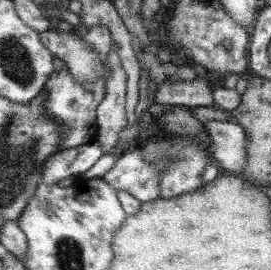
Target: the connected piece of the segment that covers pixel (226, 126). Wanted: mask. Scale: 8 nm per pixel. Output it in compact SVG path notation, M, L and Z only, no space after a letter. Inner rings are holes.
M208 120L202 123L214 148L213 159L227 172L239 176L244 169L244 136L242 128L234 122Z

